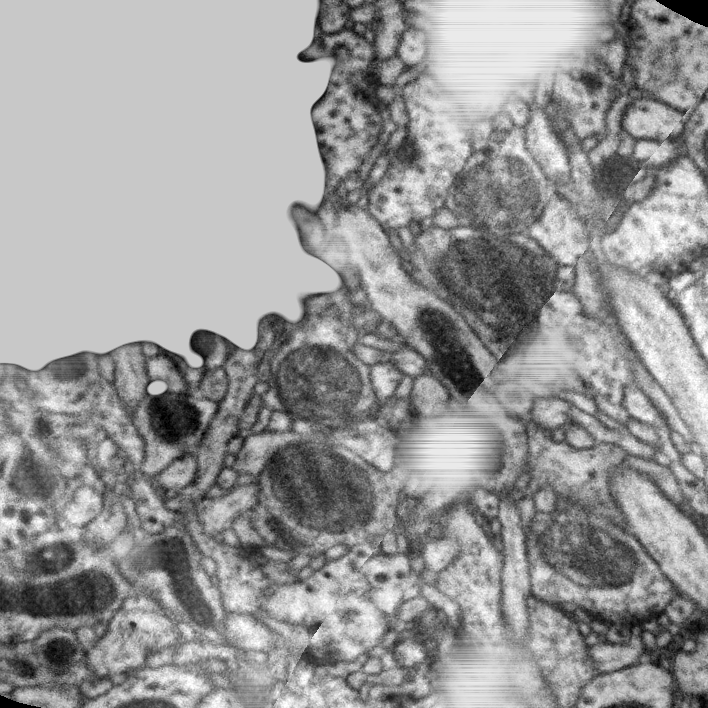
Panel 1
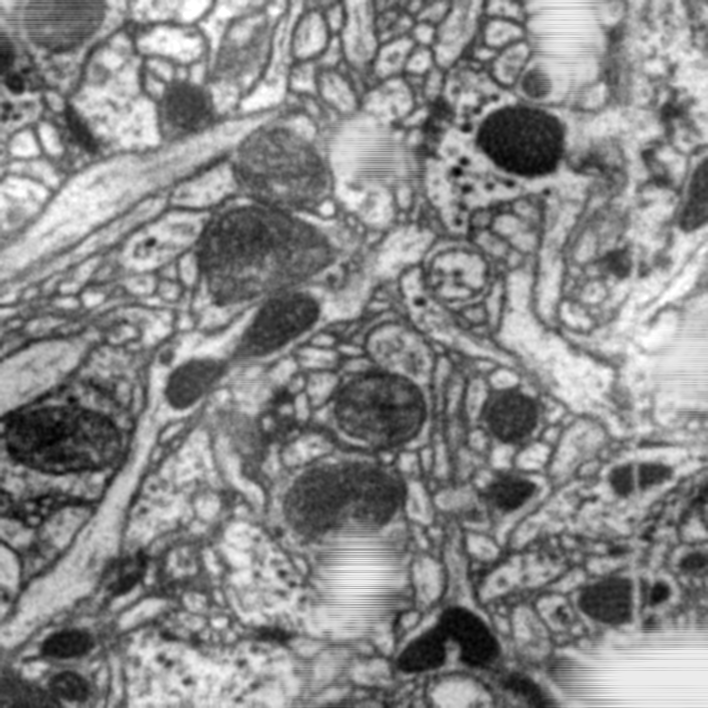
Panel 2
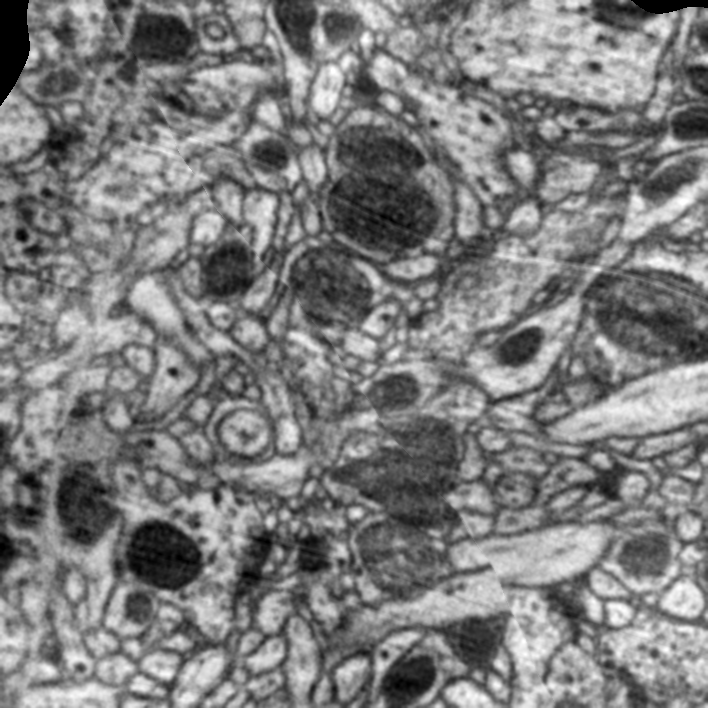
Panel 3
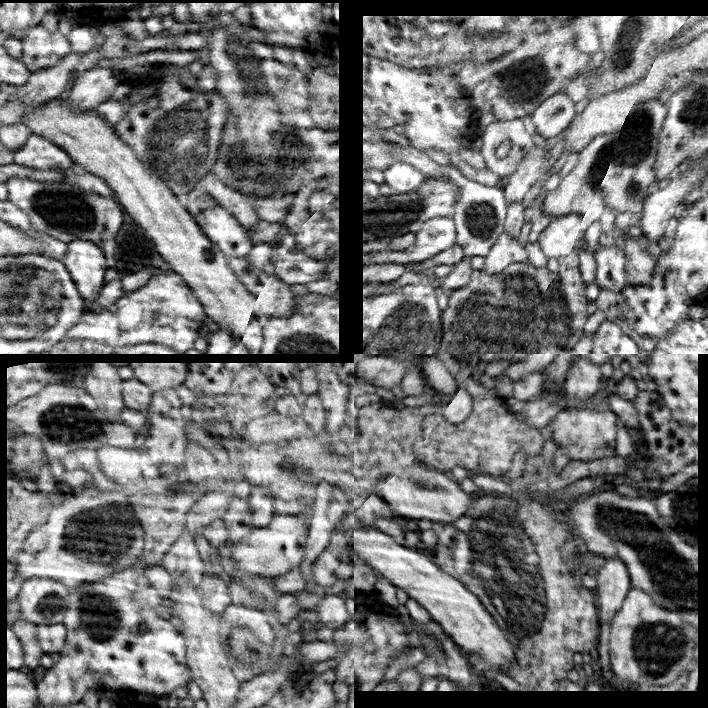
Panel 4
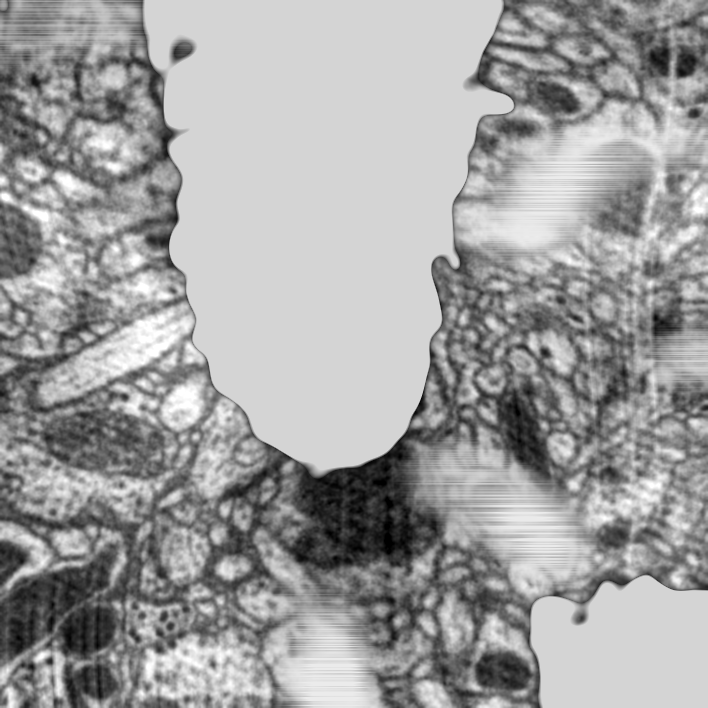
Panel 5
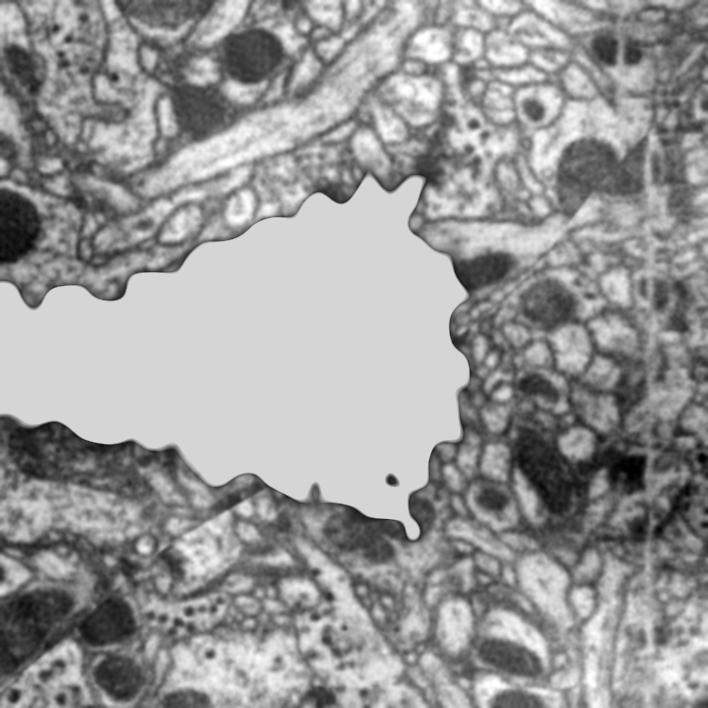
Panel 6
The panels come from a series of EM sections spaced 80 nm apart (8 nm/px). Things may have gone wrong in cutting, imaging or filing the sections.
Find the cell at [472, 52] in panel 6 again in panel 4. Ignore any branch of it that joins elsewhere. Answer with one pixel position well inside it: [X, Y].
[16, 695]

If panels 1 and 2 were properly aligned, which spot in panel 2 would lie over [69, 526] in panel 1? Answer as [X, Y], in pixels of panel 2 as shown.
[558, 632]

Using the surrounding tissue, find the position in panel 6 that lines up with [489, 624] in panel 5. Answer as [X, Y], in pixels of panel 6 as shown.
[486, 605]

